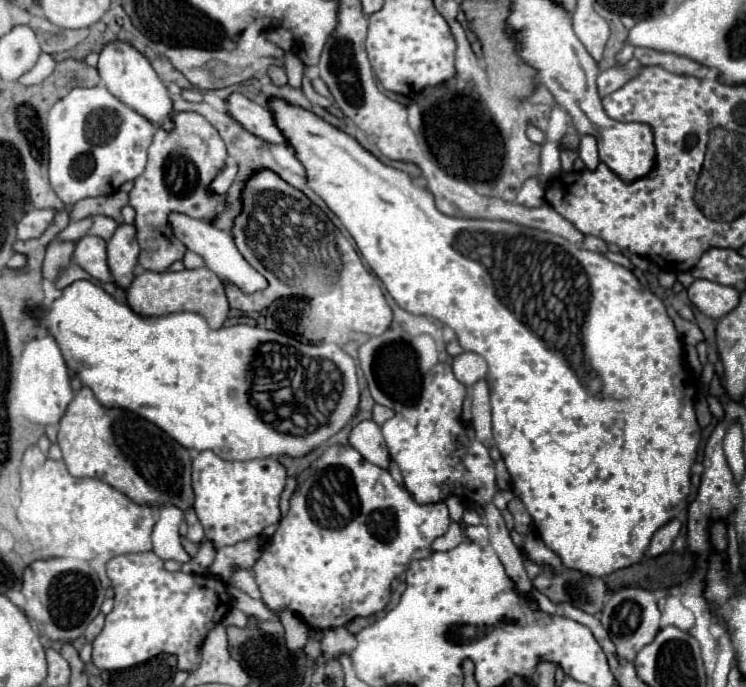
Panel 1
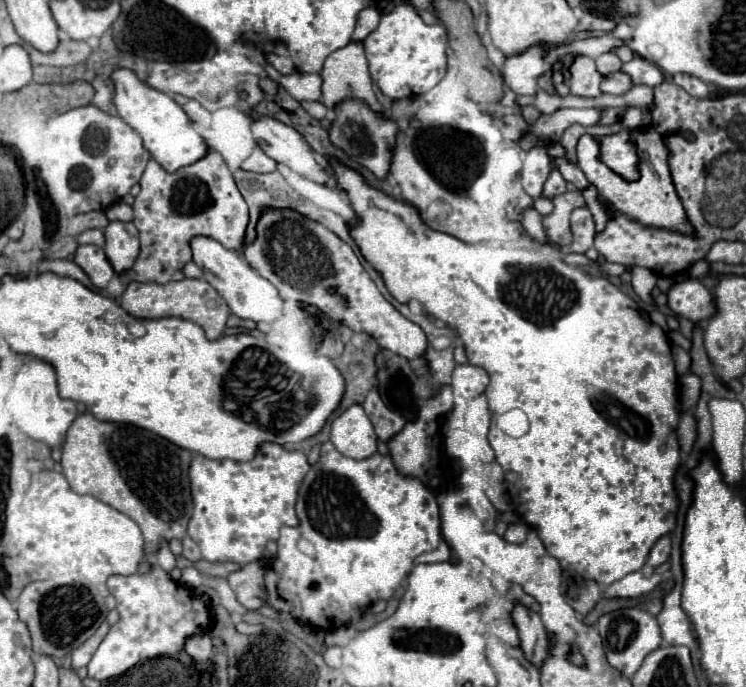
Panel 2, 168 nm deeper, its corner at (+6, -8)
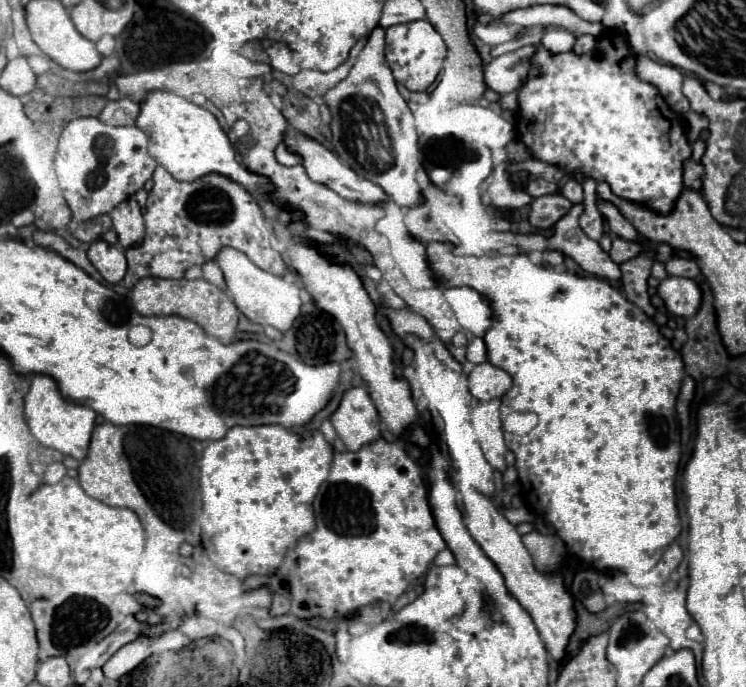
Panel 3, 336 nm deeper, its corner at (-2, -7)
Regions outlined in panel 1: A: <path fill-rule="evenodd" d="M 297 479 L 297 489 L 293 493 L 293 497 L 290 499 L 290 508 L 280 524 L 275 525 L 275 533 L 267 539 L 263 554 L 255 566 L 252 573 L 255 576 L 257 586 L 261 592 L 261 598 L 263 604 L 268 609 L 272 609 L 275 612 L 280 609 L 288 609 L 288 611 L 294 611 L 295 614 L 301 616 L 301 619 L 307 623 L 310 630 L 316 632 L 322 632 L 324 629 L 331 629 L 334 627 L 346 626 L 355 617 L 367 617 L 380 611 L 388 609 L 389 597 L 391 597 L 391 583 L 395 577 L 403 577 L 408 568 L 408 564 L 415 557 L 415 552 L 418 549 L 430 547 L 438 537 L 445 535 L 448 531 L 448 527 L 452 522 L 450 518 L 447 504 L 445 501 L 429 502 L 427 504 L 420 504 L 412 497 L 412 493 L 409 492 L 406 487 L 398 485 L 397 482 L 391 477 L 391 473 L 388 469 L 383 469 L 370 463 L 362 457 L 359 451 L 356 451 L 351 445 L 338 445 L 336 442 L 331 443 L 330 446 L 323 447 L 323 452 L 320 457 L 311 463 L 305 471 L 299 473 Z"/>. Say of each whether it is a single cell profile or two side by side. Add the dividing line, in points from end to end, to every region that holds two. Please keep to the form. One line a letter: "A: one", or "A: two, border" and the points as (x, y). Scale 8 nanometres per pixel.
A: one

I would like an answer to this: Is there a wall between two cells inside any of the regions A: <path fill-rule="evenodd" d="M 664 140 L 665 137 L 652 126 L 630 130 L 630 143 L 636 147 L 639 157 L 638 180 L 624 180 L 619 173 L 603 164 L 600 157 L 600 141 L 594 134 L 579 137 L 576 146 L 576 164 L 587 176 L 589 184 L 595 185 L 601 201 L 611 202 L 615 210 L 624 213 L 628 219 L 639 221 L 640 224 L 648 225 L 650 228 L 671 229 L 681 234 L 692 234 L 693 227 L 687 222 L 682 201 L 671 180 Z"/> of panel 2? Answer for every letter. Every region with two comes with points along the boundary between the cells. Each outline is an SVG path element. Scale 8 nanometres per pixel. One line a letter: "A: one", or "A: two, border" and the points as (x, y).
A: one

